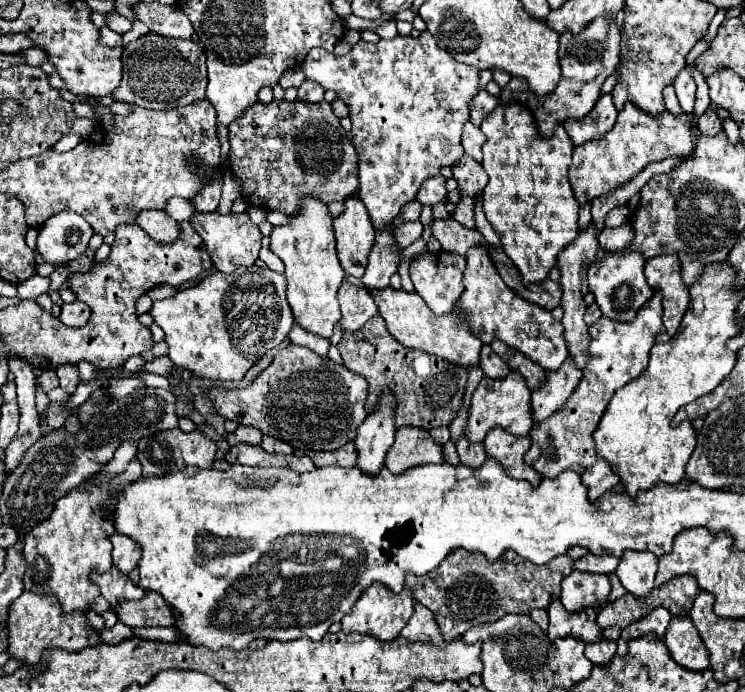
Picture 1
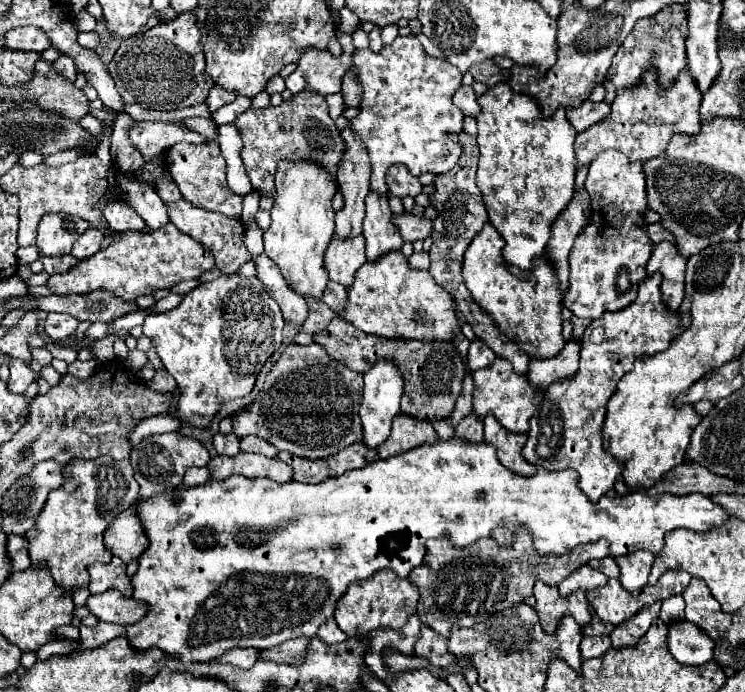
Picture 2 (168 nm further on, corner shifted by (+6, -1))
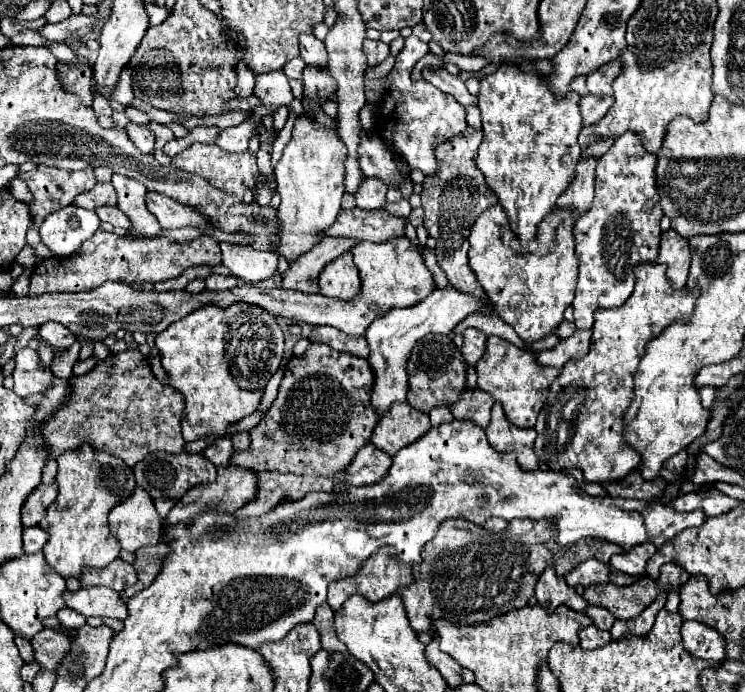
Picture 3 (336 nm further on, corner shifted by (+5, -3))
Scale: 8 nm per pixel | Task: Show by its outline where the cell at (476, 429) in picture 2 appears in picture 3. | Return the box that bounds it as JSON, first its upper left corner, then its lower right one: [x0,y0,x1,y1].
[450,388,494,428]

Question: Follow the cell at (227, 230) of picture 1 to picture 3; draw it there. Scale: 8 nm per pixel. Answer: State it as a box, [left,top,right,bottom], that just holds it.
[146,192,210,228]

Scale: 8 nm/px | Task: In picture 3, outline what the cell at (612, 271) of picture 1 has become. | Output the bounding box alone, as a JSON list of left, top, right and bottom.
[572,132,662,330]

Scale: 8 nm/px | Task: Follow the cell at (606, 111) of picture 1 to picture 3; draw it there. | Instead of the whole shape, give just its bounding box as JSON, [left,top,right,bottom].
[580,96,614,126]

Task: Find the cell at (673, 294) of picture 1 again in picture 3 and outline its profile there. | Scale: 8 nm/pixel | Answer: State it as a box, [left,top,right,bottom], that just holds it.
[658,228,690,288]

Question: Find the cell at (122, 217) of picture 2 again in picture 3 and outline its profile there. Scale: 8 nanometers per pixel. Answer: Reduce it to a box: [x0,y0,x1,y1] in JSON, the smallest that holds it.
[96,206,130,230]

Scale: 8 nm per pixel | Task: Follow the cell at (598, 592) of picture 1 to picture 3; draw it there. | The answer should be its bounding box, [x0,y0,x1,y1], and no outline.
[566,558,610,586]

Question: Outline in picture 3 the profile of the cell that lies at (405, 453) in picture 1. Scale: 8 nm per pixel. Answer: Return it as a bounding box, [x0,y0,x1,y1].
[370,402,432,456]

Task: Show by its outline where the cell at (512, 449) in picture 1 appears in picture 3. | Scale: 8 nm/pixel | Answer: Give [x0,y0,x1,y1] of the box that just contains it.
[486,404,540,470]

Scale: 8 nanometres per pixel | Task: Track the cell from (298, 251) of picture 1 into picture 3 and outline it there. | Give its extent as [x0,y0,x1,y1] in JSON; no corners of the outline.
[274,114,346,262]

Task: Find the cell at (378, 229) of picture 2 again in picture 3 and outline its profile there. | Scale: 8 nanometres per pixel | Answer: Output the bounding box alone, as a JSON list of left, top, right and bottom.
[354,178,386,210]

